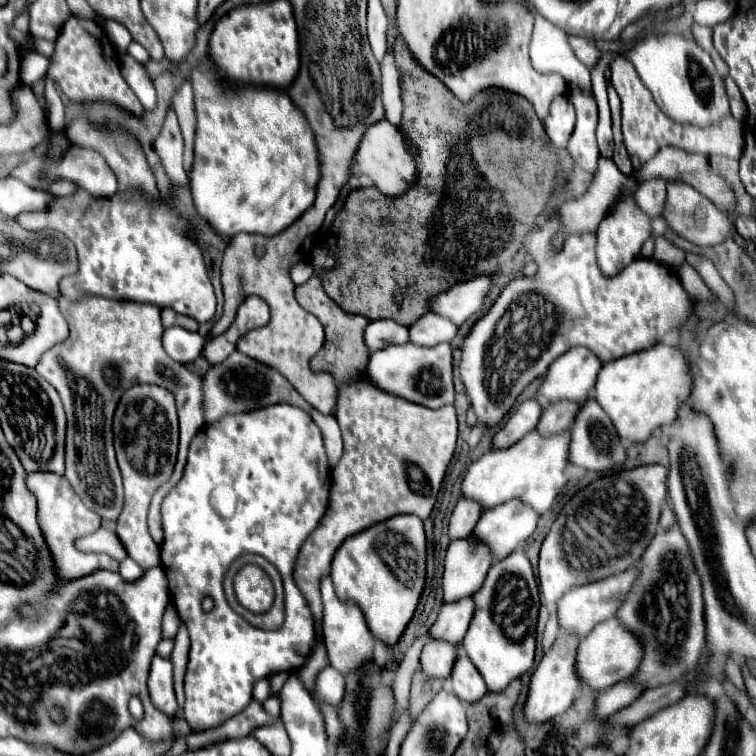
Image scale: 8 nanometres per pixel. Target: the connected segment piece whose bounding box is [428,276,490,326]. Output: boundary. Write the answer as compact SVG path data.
M480 276L468 282L460 282L438 296L428 300L430 312L448 318L456 326L462 326L468 318L472 318L480 306L484 304L484 296L490 290L490 276Z

